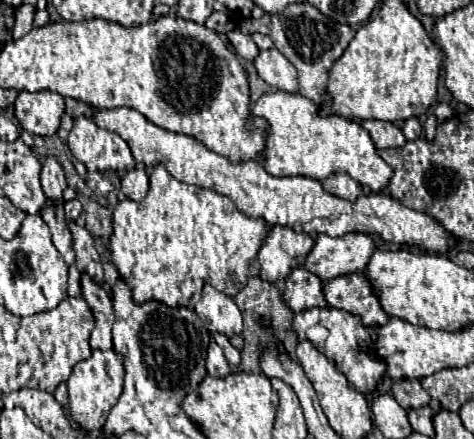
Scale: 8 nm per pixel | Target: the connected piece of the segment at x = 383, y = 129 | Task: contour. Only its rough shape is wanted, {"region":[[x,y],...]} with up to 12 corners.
{"region":[[382,120],[360,122],[376,148],[406,144],[400,128]]}

